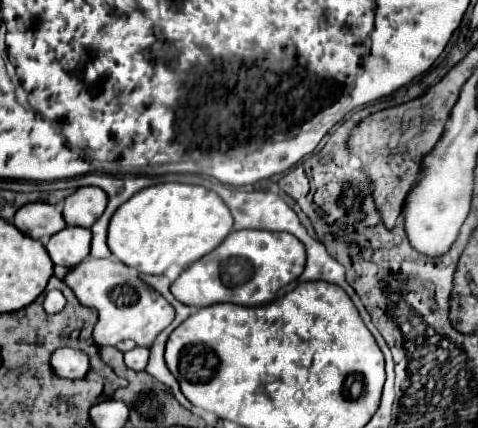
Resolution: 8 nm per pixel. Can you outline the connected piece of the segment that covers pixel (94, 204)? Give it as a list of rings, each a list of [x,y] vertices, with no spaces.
[[[84,186],[64,200],[62,214],[68,226],[90,228],[90,224],[94,224],[94,220],[102,216],[102,212],[106,210],[106,204],[108,204],[106,192],[94,186]]]

